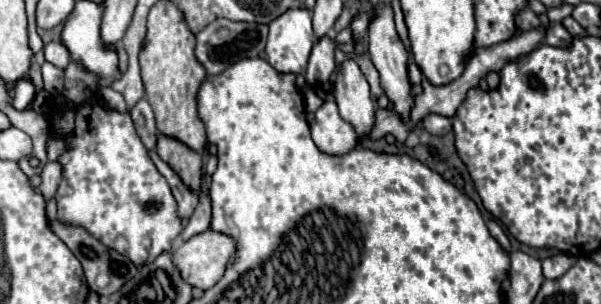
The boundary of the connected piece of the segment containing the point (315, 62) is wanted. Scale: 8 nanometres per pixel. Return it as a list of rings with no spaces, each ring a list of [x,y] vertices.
[[[324,36],[320,42],[314,44],[310,60],[308,60],[308,68],[306,68],[306,80],[310,86],[322,86],[328,84],[332,74],[336,70],[336,62],[334,62],[334,42]]]

